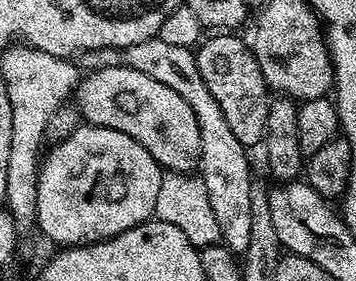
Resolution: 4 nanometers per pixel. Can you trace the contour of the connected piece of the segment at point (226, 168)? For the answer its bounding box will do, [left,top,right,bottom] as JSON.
[124,36,252,256]

